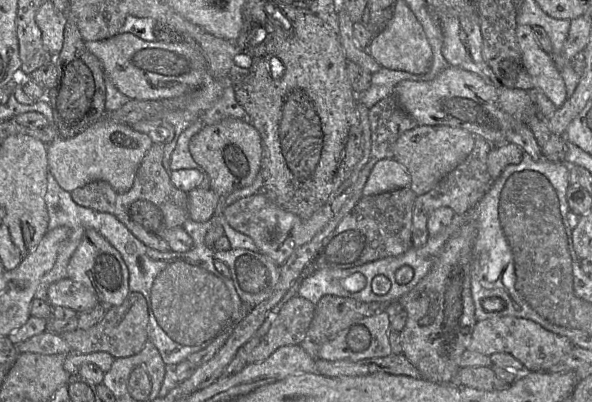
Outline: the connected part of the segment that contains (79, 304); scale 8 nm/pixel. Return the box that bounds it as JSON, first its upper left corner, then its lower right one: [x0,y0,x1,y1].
[47,277,100,314]

